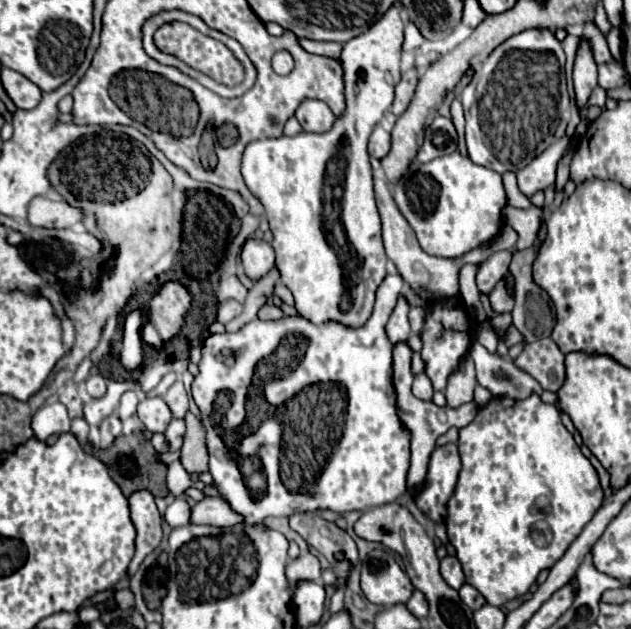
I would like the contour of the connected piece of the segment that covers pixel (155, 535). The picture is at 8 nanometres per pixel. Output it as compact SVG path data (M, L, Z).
M145 489L141 491L135 491L127 497L129 501L129 515L131 515L131 521L133 521L133 527L135 527L135 557L133 561L129 563L129 573L127 577L131 577L139 563L159 545L161 541L161 515L155 507L155 501L153 501L153 495Z

